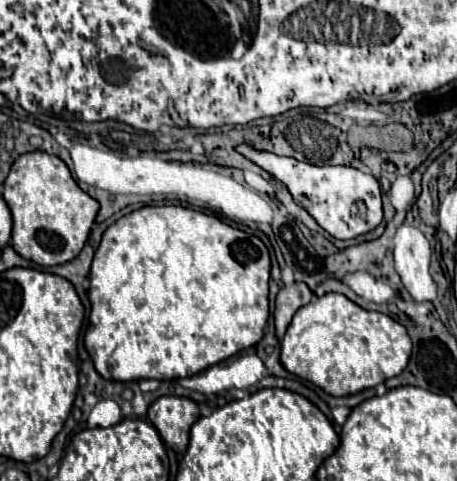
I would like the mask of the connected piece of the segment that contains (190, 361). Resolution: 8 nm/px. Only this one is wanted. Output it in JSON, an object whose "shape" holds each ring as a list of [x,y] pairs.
{"shape":[[[172,204],[142,206],[122,216],[120,220],[116,220],[104,232],[102,242],[94,254],[92,272],[90,272],[90,290],[88,290],[92,312],[90,312],[90,326],[86,328],[86,334],[84,334],[86,350],[90,352],[98,374],[104,376],[106,380],[118,380],[118,382],[130,382],[130,380],[142,380],[142,378],[174,380],[174,378],[184,378],[188,374],[198,374],[200,370],[206,370],[208,366],[214,366],[216,362],[222,362],[262,340],[264,326],[270,314],[268,312],[268,278],[270,278],[270,254],[258,236],[232,228],[216,216],[208,216],[204,212],[196,212],[184,206],[172,206]]]}

